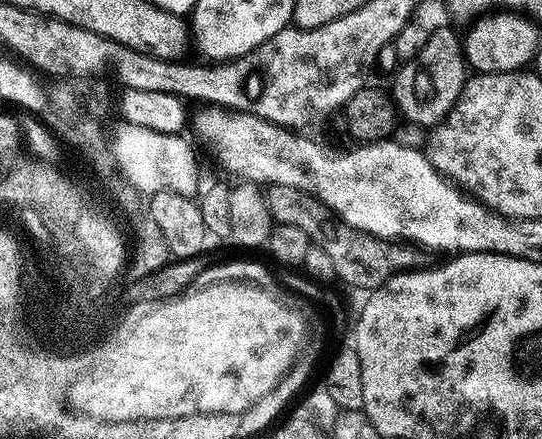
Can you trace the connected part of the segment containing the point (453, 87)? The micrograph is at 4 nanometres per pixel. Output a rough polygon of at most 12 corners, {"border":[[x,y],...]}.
{"border":[[434,26],[416,81],[390,87],[398,114],[433,129],[469,78],[464,44]]}

